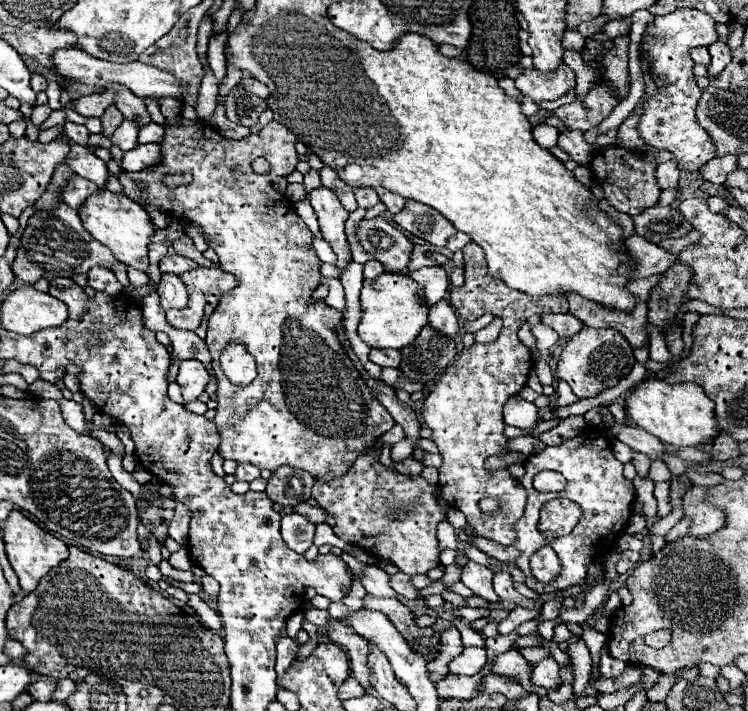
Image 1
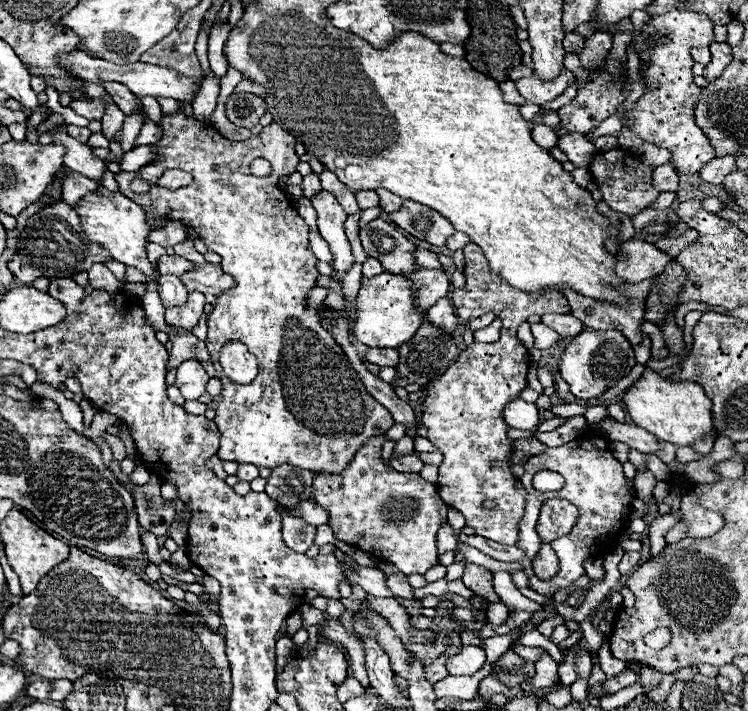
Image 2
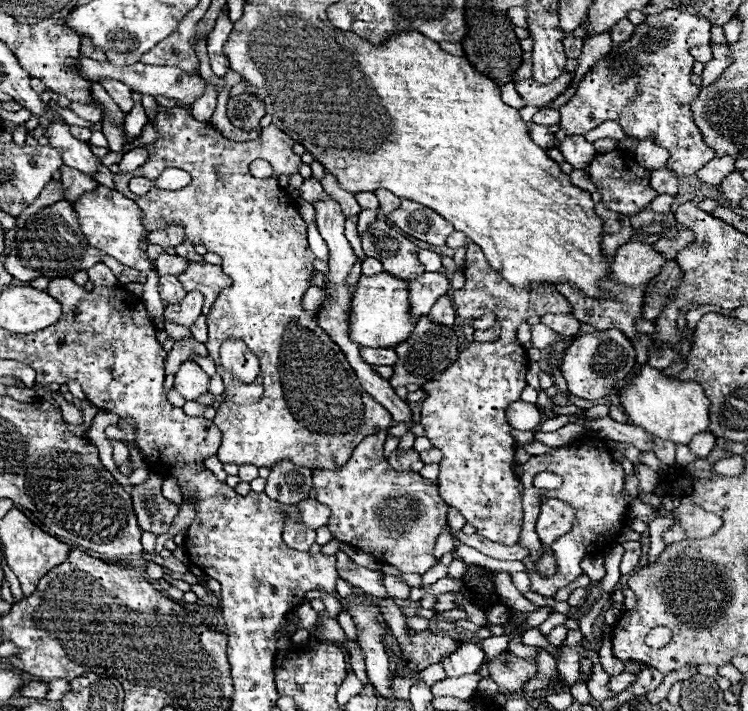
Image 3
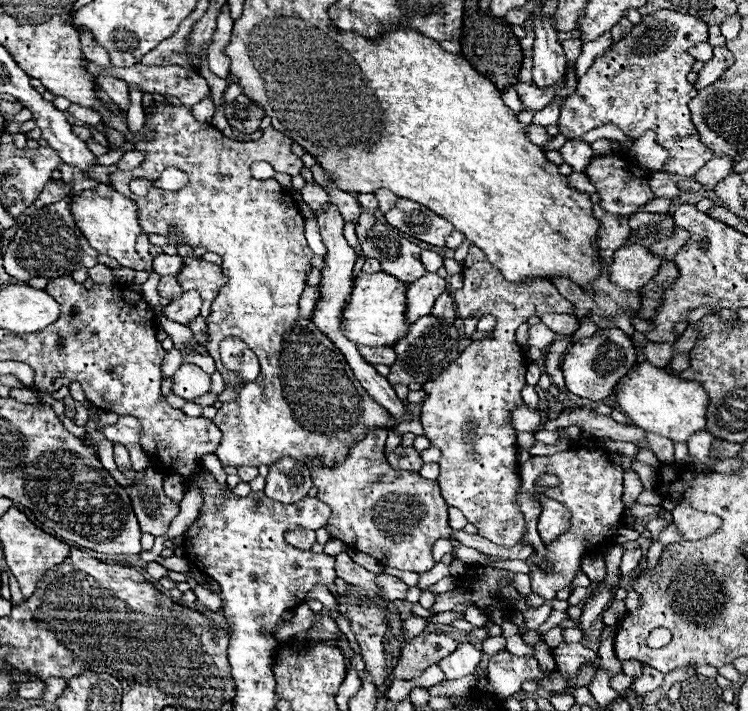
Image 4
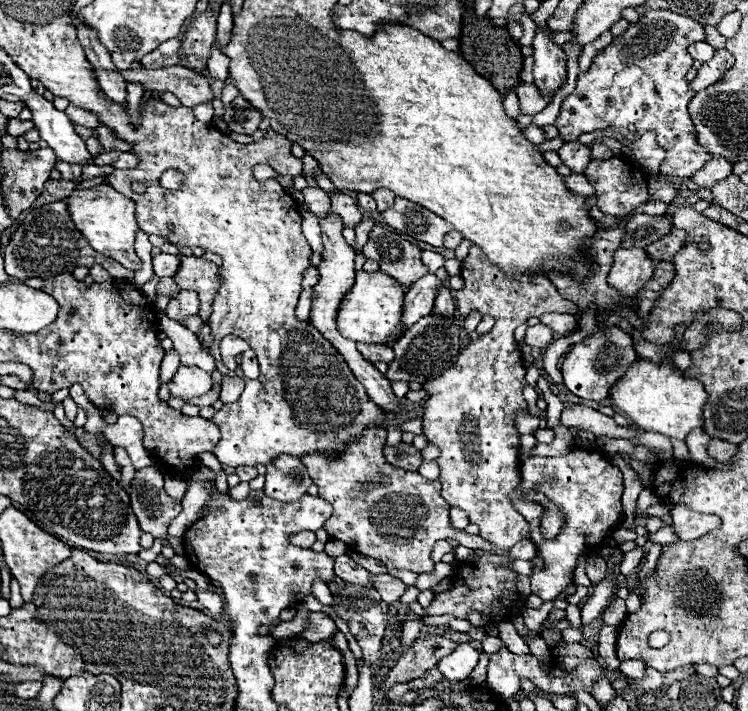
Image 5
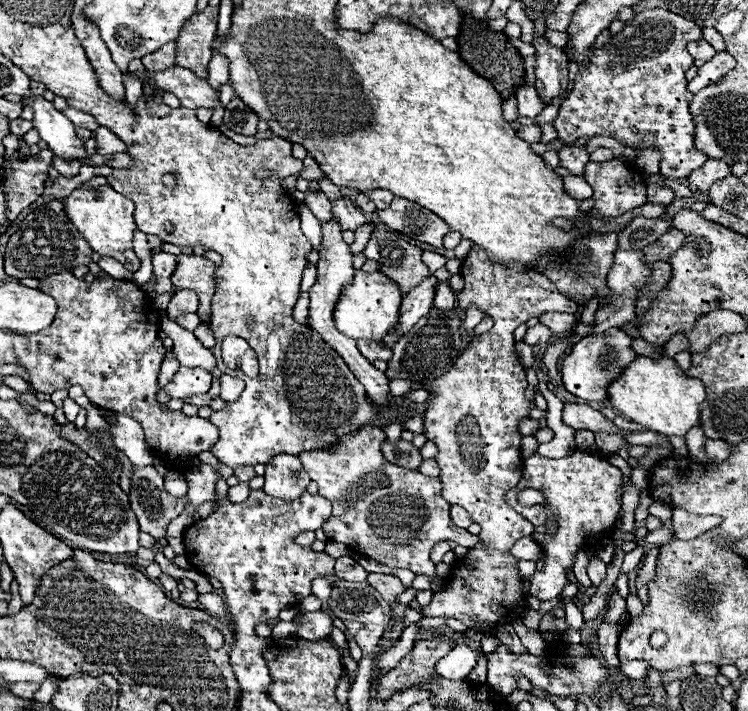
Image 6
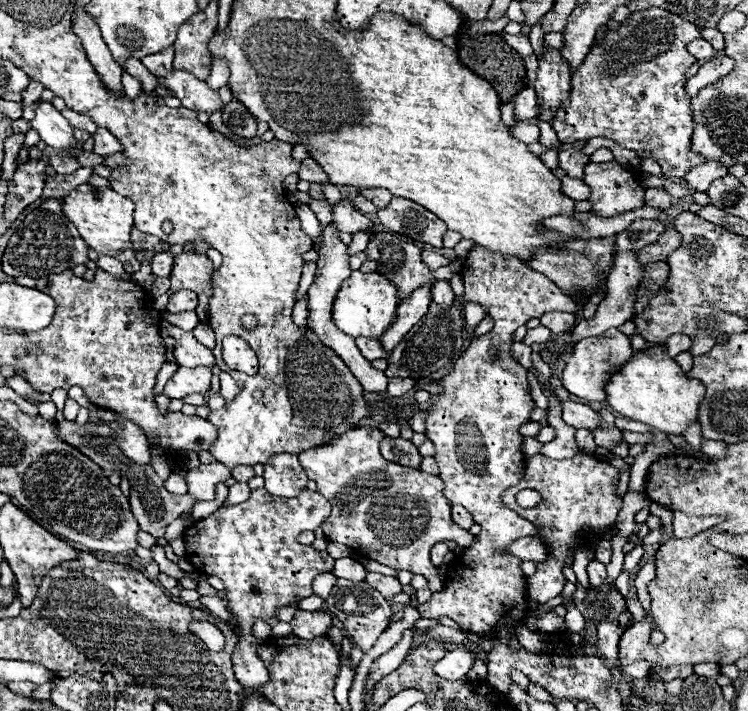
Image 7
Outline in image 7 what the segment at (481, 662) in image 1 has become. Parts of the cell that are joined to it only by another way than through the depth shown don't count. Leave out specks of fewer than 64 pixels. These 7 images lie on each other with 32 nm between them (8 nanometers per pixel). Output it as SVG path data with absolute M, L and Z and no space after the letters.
M458 646L434 664L434 672L446 680L462 680L470 672L474 662L476 654L472 654L466 646Z

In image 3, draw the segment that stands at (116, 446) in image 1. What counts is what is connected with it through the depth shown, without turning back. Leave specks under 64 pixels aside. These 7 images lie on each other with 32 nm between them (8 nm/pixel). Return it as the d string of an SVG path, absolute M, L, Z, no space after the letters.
M111 439L111 444L113 448L113 458L117 465L121 466L129 460L129 451L127 446L120 441Z

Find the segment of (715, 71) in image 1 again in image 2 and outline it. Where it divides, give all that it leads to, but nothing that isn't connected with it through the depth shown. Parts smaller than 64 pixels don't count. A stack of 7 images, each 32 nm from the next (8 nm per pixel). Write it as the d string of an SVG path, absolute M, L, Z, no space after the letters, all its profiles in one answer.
M712 42L710 52L712 52L712 60L710 60L710 66L706 66L704 78L712 82L732 62L732 54L730 54L730 46L726 42Z

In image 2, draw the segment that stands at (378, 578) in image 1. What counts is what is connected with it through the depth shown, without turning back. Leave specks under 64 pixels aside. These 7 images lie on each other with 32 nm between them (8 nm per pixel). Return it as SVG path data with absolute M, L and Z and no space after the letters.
M334 548L334 556L342 562L344 566L344 572L350 580L350 584L360 584L368 594L372 596L378 596L378 598L394 598L394 594L390 592L390 588L386 586L386 574L378 568L360 568L360 570L352 570L346 562L344 562L344 554L336 548Z

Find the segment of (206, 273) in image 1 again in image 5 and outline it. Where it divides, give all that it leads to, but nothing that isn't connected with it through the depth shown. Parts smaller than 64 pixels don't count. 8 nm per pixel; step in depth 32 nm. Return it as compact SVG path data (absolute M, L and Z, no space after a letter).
M180 256L182 264L178 268L178 274L174 280L182 290L194 290L200 296L200 318L210 318L210 306L212 300L222 284L222 278L218 276L218 266L214 262L208 262L198 256Z

